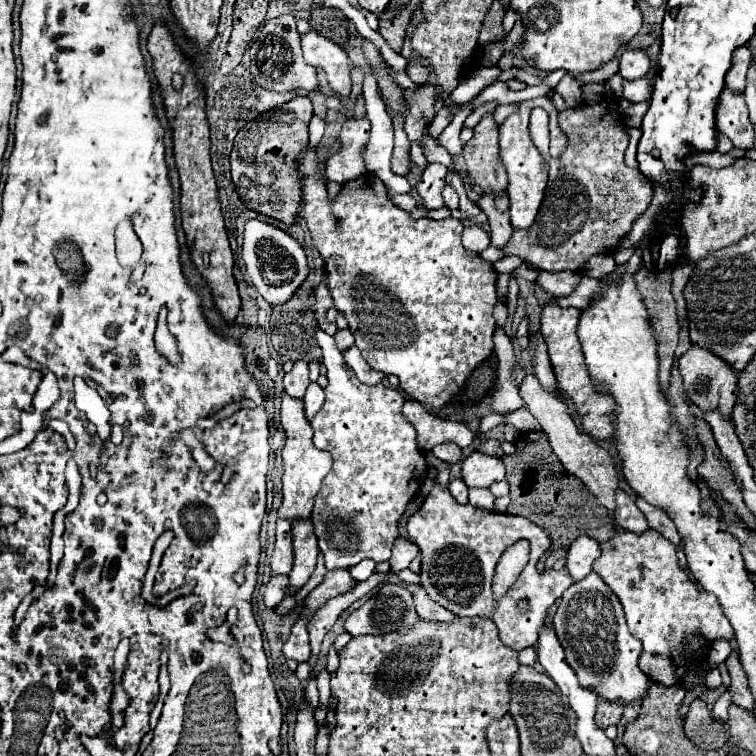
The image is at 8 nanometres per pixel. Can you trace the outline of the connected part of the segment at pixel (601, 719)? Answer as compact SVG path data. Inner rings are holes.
M598 699L598 711L596 711L596 723L606 729L608 725L616 725L624 713L622 699L616 699L616 703L608 703L608 699Z

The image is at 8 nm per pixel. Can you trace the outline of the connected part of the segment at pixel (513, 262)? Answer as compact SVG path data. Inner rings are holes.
M504 257L504 259L500 259L500 261L496 261L494 263L494 267L496 267L496 271L498 273L506 273L506 275L510 275L516 267L520 267L524 261L520 259L520 257Z

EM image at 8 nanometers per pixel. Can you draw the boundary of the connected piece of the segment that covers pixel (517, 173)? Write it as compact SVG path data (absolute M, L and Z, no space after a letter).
M538 97L538 99L530 99L530 101L522 101L518 111L512 113L502 125L500 125L500 159L502 165L506 167L508 173L508 199L510 199L510 221L514 229L526 229L534 223L534 217L538 213L538 207L542 203L544 197L544 189L546 189L546 179L548 179L548 163L542 159L542 155L538 153L536 145L530 139L530 131L528 131L528 121L530 121L530 111L534 107L542 107L548 117L550 117L550 157L558 157L562 155L562 149L566 149L566 135L562 135L562 129L558 127L558 111L552 105L552 101L548 97Z

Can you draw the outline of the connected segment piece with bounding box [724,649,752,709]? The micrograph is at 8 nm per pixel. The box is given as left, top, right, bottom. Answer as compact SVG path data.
M732 649L730 657L724 661L726 667L728 667L728 673L730 673L730 687L728 687L728 693L732 695L732 701L738 703L740 707L746 707L746 709L752 709L752 693L748 689L748 681L746 681L746 675L742 671L742 665L738 661L738 651Z

